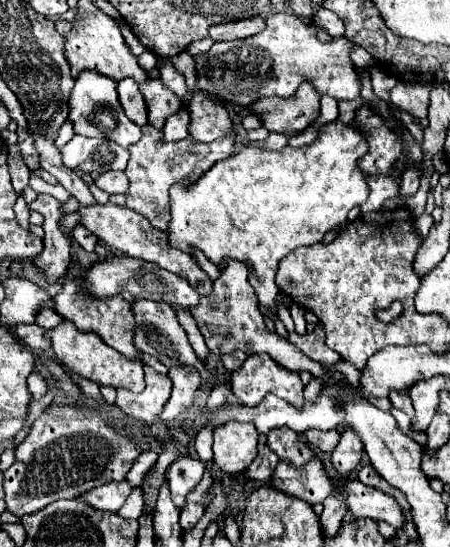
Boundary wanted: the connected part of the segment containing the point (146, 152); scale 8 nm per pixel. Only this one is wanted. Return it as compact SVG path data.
M143 126L143 136L137 144L129 148L131 158L127 164L125 174L129 176L129 192L127 196L127 208L137 210L141 216L145 216L155 228L167 230L169 224L169 188L175 182L193 182L205 170L209 170L217 160L229 158L233 154L235 136L229 134L225 138L219 138L211 144L195 142L193 138L185 138L179 142L163 142L161 134L151 126Z

